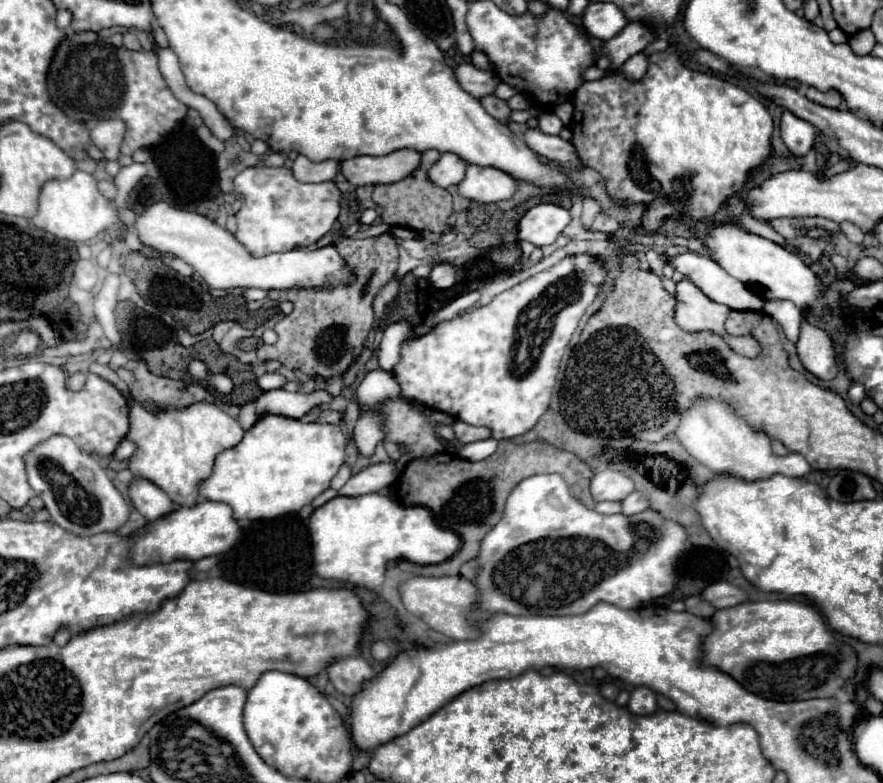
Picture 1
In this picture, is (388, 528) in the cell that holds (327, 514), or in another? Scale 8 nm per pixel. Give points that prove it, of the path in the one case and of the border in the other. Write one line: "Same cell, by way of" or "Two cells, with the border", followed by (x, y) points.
Same cell, by way of (348, 535)

